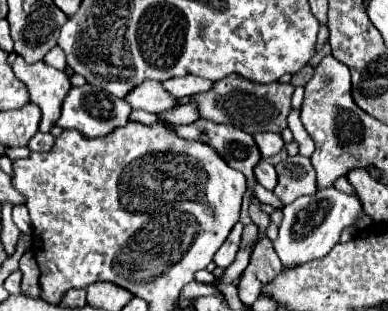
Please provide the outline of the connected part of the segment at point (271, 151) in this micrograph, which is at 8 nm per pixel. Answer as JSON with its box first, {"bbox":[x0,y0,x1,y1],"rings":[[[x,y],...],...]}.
{"bbox":[253,133,285,159],"rings":[[[255,133],[253,137],[255,137],[255,143],[265,159],[273,157],[275,153],[279,153],[285,147],[281,133]]]}

